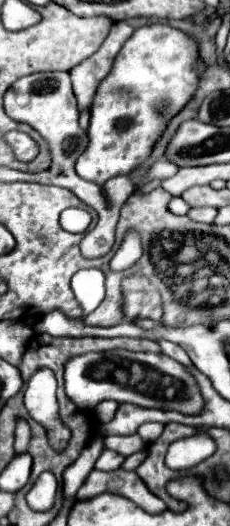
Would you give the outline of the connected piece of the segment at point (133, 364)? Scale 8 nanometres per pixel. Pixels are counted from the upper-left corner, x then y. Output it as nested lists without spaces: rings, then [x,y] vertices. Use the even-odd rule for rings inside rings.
[[[112,350],[112,352],[90,352],[84,356],[76,356],[66,364],[64,370],[66,394],[80,408],[94,408],[102,400],[128,402],[142,408],[160,408],[174,410],[182,414],[200,414],[204,408],[204,398],[200,388],[196,386],[196,378],[192,378],[190,370],[168,356],[146,354],[146,352],[130,352],[130,350]],[[154,376],[168,376],[180,384],[160,384]]]

